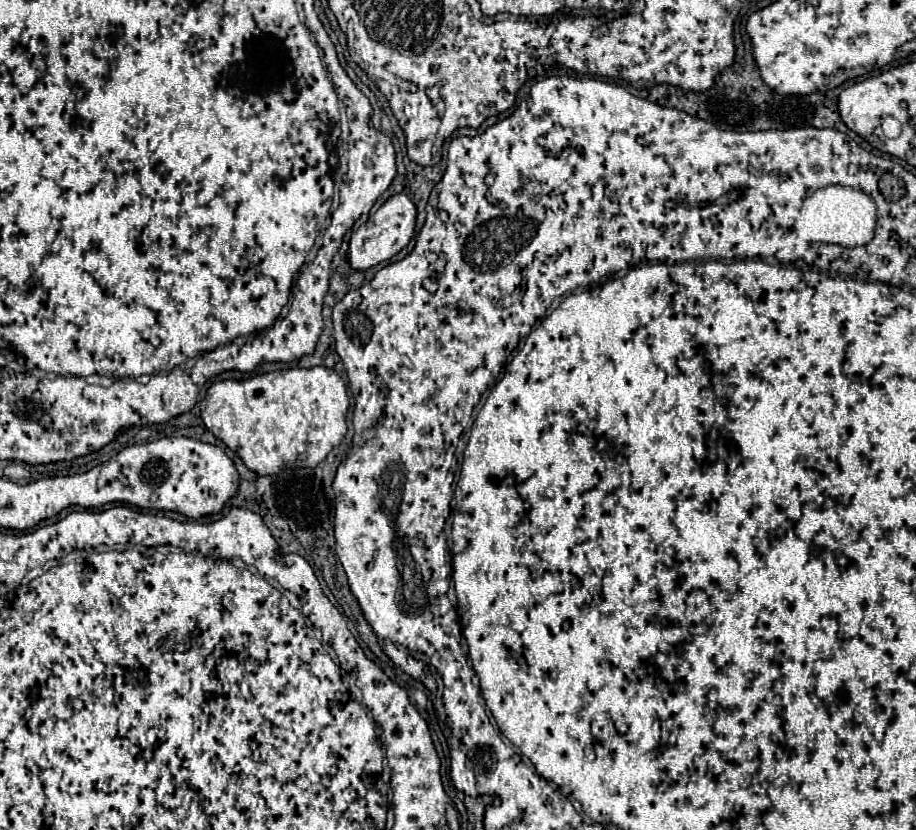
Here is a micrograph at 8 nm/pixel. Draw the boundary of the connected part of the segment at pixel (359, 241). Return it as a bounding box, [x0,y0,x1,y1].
[348,193,416,271]

